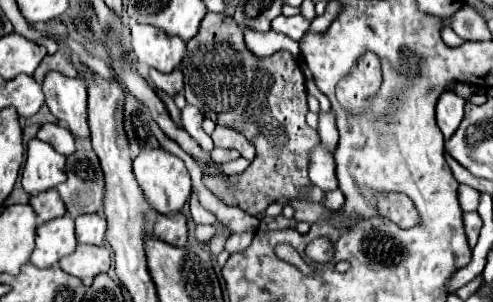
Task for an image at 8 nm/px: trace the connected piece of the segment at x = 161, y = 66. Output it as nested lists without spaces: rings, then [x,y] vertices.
[[[132,25],[132,49],[142,65],[154,67],[162,73],[176,69],[186,53],[186,43],[178,37],[168,37],[152,25]]]

